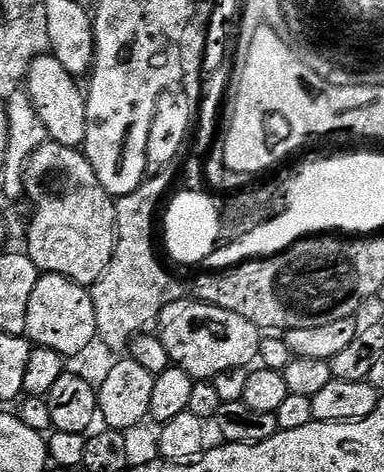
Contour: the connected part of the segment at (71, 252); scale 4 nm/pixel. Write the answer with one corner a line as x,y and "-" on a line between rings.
48,140
47,144
42,145
37,152
33,154
27,161
27,167
23,171
23,187
26,196
34,206
32,221
27,228
27,251
28,257
33,259
33,263
38,267
40,274
56,273
62,277
67,277
77,284
90,287
96,285
101,279
101,275
105,275
105,271
109,267
109,263
115,254
115,202
116,198
111,197
105,187
101,187
101,183
97,179
97,175
93,171
93,167
88,163
87,158
83,156
79,149
70,149
64,145
59,145
56,141

